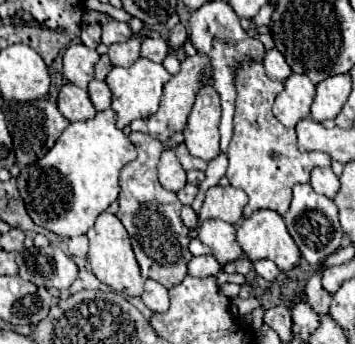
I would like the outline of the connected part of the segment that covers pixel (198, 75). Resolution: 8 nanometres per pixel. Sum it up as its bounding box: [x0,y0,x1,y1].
[130,52,213,141]

